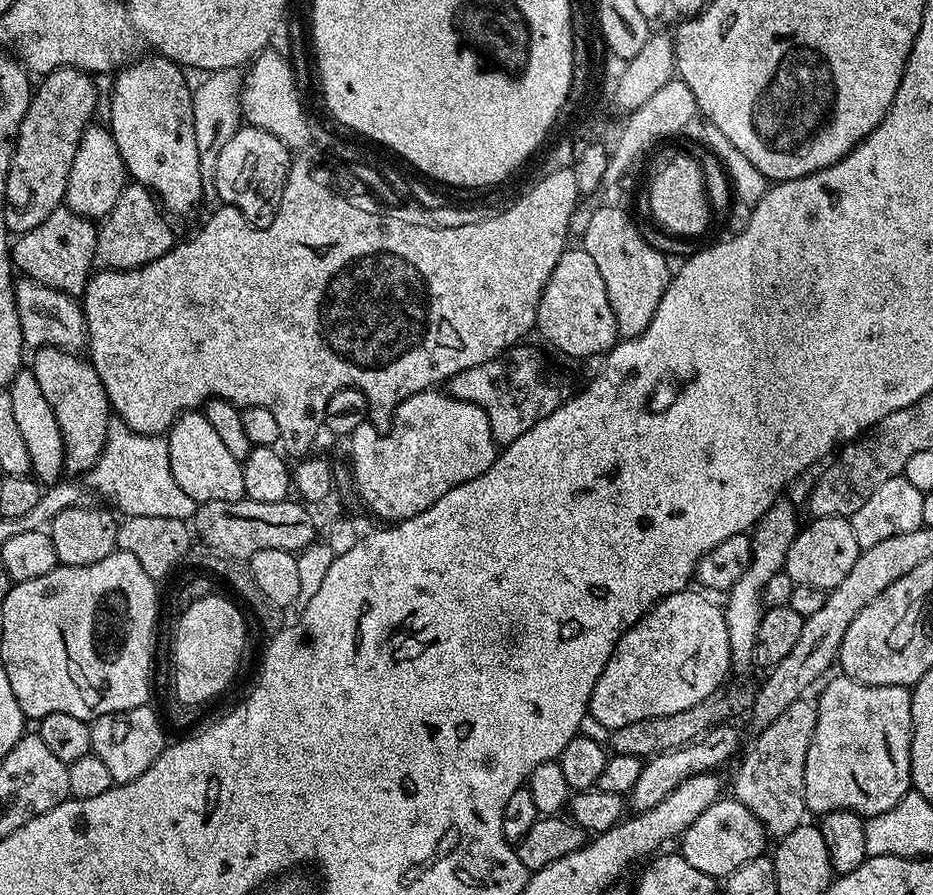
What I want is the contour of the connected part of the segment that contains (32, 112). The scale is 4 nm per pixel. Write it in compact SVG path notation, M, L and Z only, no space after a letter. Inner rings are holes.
M59 68L47 73L41 80L44 81L35 85L32 101L22 118L22 126L12 149L12 164L8 168L6 194L3 197L8 205L3 211L6 214L6 226L12 234L34 230L34 226L46 222L46 218L50 218L50 214L54 214L54 210L64 204L66 182L74 154L78 150L78 142L90 127L91 120L88 119L96 112L96 84L89 73L79 68Z

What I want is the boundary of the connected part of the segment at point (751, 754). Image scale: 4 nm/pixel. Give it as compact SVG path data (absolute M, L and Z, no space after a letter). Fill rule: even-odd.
M805 698L786 706L783 714L778 714L770 726L755 733L756 741L745 747L742 752L744 761L736 768L736 777L732 780L731 795L758 822L762 822L769 837L779 838L790 834L806 820L806 750L810 750L810 738L818 722L816 700Z

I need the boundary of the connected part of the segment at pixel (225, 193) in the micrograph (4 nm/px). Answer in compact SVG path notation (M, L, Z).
M241 126L234 138L226 142L222 154L218 154L214 192L220 195L219 203L237 208L249 218L255 218L263 208L271 209L284 193L284 183L288 180L293 159L290 149L278 138L274 138L274 134L261 128Z

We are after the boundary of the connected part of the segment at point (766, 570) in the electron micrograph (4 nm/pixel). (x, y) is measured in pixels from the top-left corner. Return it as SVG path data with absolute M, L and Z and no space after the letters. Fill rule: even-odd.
M781 498L772 504L768 513L756 523L755 528L751 529L752 557L746 566L746 574L742 574L742 578L738 578L738 582L734 582L734 586L728 589L726 593L728 601L723 601L722 604L726 618L726 630L730 634L730 658L732 659L733 669L737 673L746 671L748 667L750 669L753 667L754 642L758 636L758 622L764 617L766 611L762 593L766 582L770 582L770 578L774 578L774 574L784 571L784 555L786 550L790 550L790 542L794 542L797 531L796 508L787 498Z

